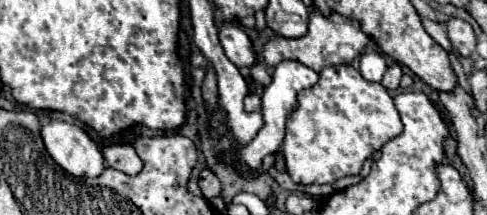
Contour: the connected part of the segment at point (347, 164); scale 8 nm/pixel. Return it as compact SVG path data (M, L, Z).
M334 65L334 67L326 67L320 73L320 81L316 85L300 91L298 109L286 121L286 137L284 137L282 153L294 183L302 183L302 185L334 183L340 177L358 175L362 171L364 161L384 143L388 143L392 137L400 135L400 129L402 129L402 121L388 89L384 89L380 83L366 81L352 65Z

